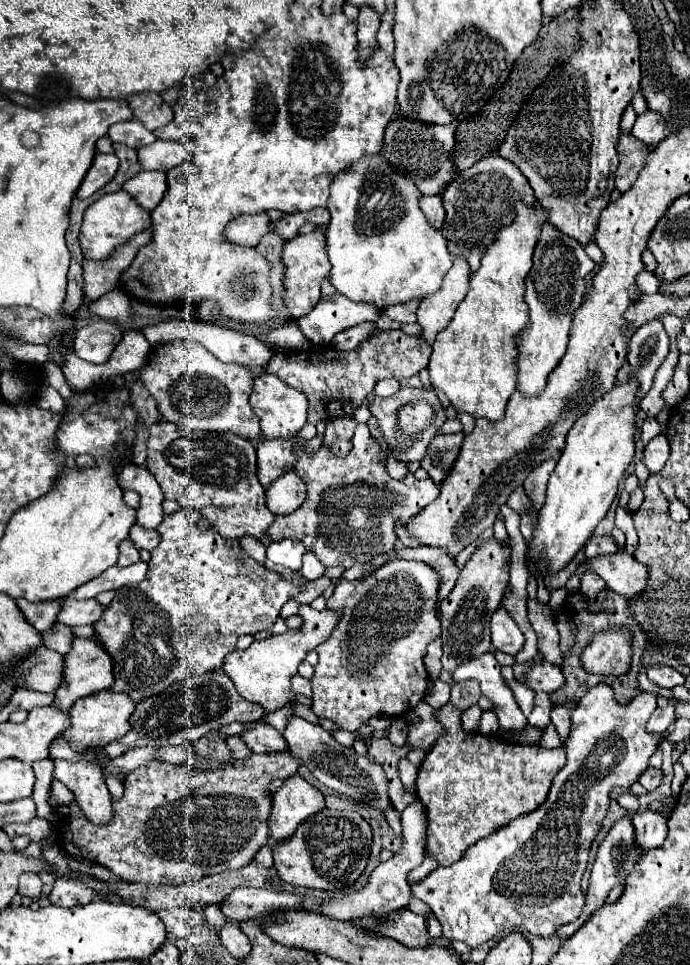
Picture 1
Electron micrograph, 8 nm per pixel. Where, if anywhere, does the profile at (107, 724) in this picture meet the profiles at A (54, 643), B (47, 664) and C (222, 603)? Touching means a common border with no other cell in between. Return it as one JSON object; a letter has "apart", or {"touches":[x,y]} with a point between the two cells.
{"A":"apart","B":"apart","C":{"touches":[124,692]}}

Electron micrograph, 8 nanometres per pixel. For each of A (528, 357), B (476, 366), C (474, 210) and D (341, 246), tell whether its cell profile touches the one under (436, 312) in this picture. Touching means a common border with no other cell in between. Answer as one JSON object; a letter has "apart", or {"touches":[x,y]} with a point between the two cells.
{"A":"apart","B":{"touches":[455,311]},"C":{"touches":[466,261]},"D":{"touches":[442,282]}}

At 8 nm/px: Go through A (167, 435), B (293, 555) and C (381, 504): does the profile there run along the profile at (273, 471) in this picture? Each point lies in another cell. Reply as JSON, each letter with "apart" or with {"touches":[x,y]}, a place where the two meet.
{"A":{"touches":[256,471]},"B":"apart","C":{"touches":[294,456]}}

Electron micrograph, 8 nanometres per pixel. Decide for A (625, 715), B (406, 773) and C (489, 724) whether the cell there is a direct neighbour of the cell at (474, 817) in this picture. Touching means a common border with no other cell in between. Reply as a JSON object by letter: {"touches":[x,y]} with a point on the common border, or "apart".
{"A":{"touches":[517,817]},"B":{"touches":[416,776]},"C":{"touches":[485,733]}}

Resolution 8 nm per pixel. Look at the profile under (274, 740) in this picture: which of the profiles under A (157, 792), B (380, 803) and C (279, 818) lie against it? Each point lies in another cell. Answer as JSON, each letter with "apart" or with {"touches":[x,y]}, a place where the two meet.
{"A":{"touches":[269,752]},"B":{"touches":[285,740]},"C":"apart"}

